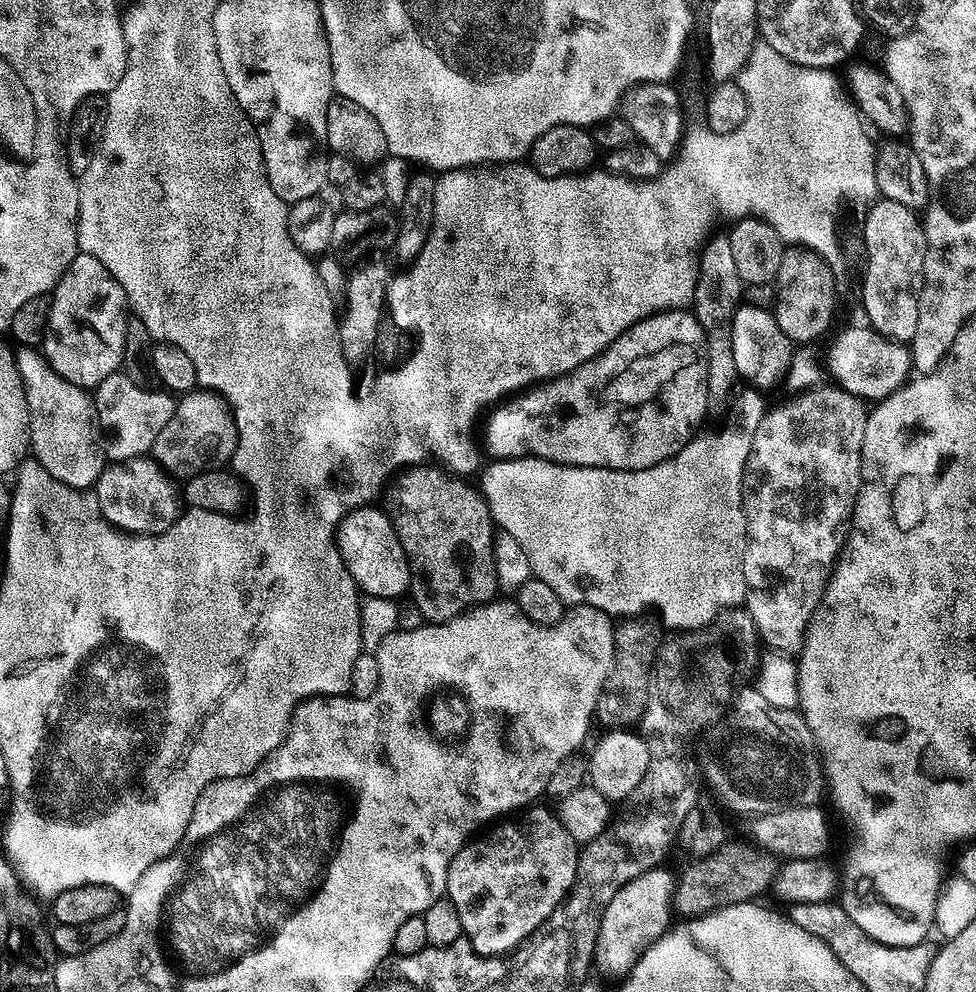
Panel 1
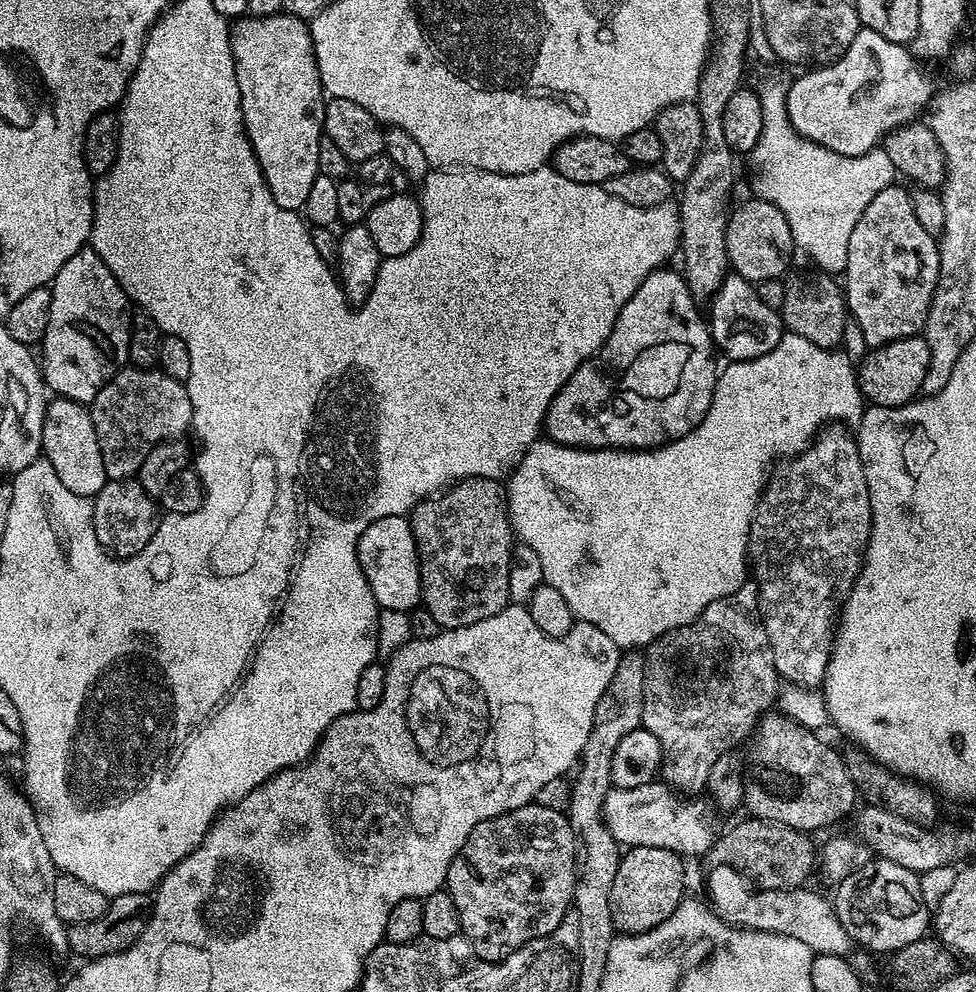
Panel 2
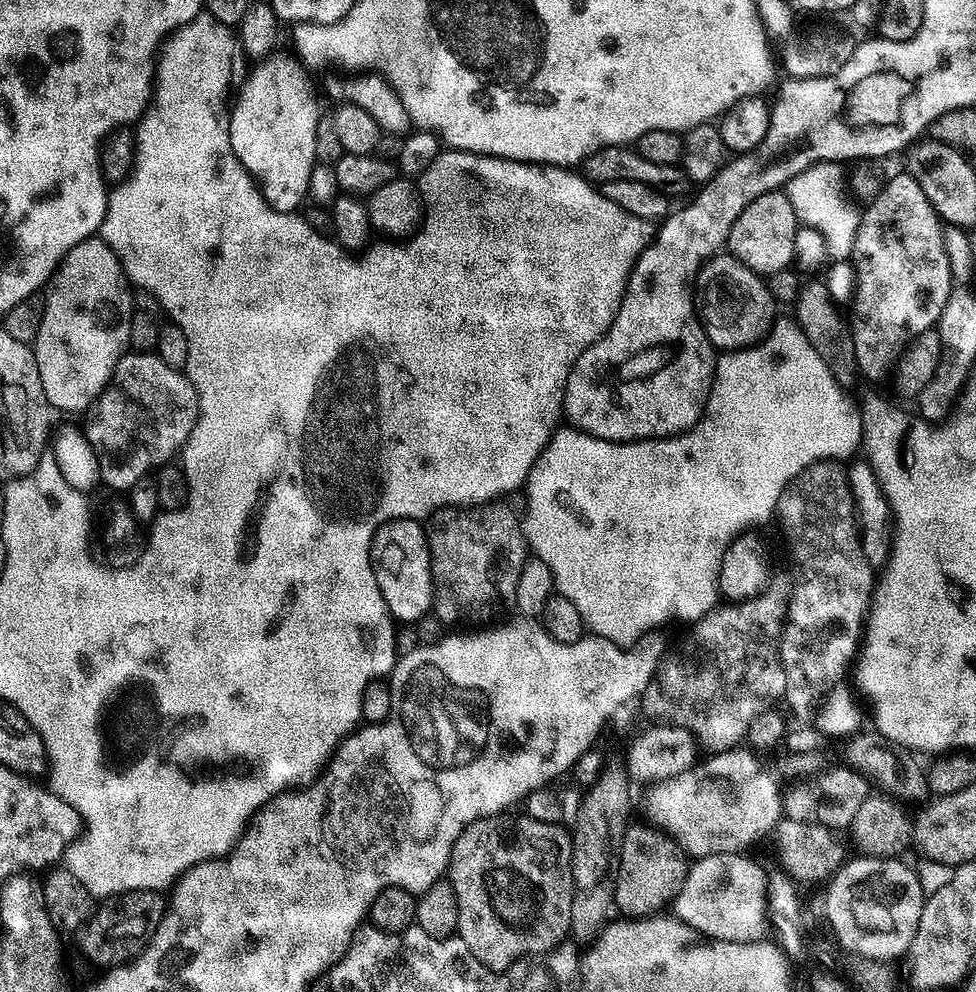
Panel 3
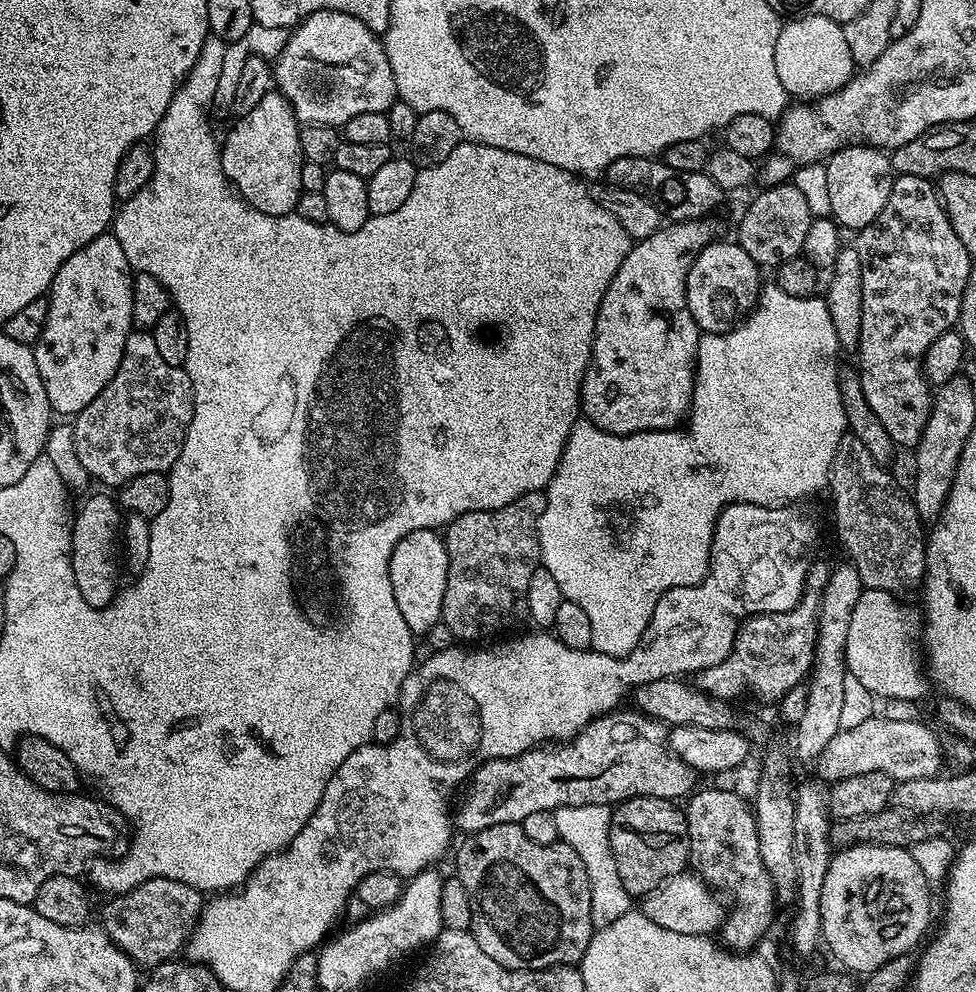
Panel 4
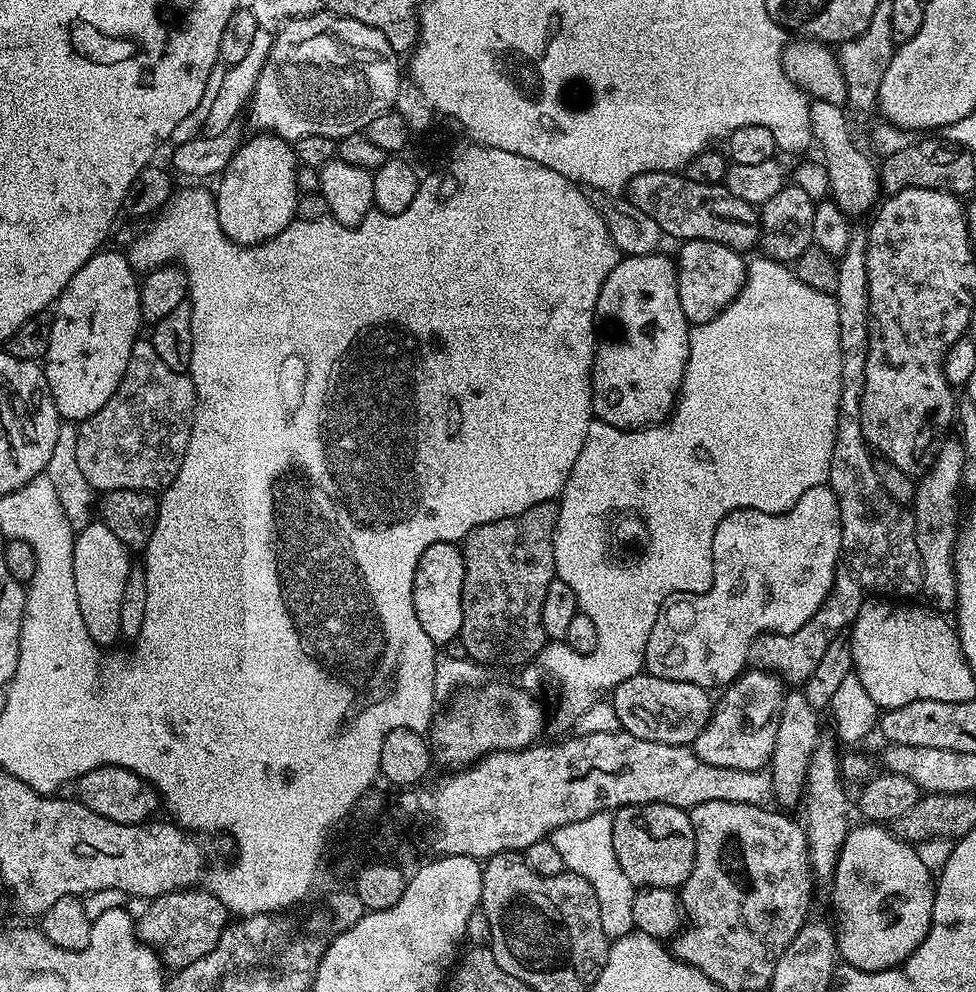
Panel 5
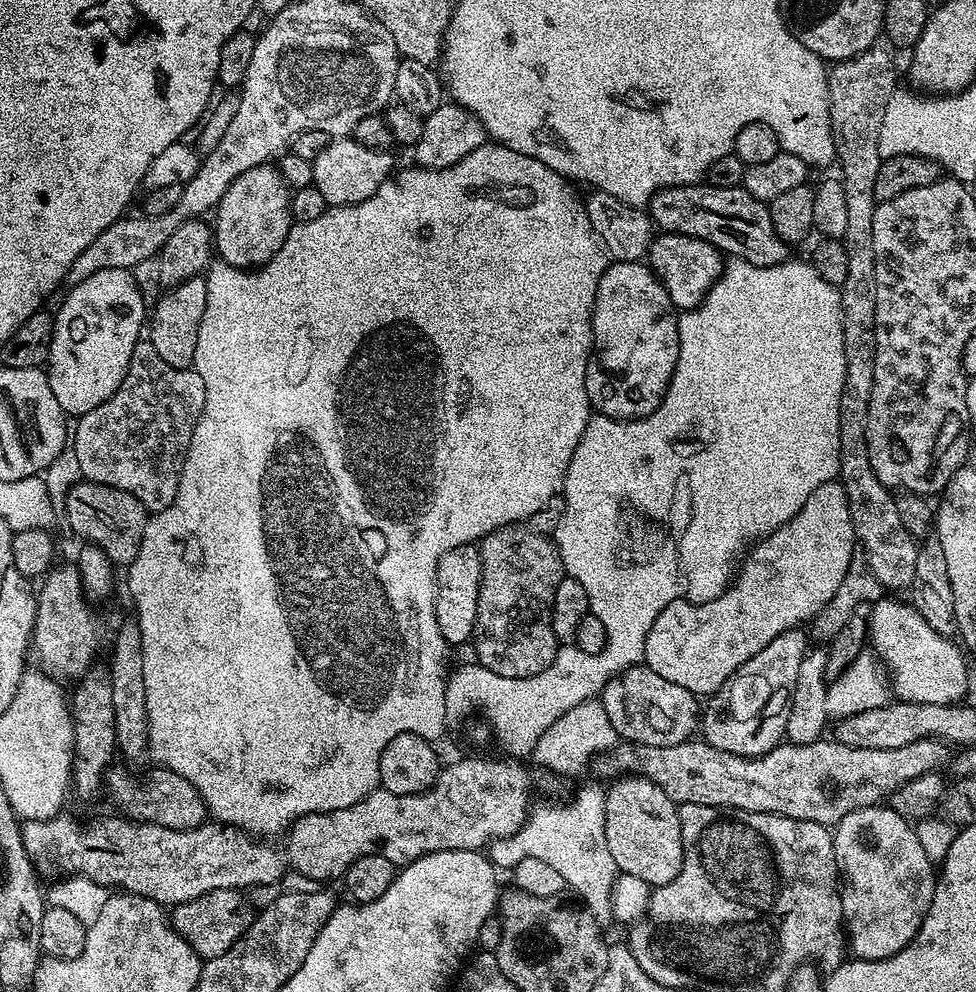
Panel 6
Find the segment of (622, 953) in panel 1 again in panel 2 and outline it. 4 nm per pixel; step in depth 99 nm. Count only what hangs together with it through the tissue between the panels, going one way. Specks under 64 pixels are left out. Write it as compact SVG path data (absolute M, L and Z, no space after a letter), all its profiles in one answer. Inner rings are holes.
M658 846L628 848L621 855L614 886L610 886L610 914L617 933L649 932L674 914L686 896L683 863L680 853Z

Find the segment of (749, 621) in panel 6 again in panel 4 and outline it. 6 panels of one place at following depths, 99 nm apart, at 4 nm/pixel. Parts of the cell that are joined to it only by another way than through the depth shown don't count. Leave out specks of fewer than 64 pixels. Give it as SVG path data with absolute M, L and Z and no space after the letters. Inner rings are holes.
M729 504L720 512L719 518L716 519L716 529L712 535L712 553L708 559L708 575L705 576L701 584L694 588L672 588L662 594L662 598L656 603L656 613L650 618L638 646L629 655L623 657L628 664L628 685L633 690L636 689L636 676L640 676L640 681L644 684L658 682L659 680L671 680L673 678L687 677L687 672L699 674L704 668L718 666L730 654L730 650L736 641L736 634L740 631L740 625L745 620L761 614L779 614L782 612L791 612L797 604L801 603L808 583L808 574L812 570L814 557L812 551L816 548L816 524L804 512L795 512L795 507L787 508L767 508L757 504Z

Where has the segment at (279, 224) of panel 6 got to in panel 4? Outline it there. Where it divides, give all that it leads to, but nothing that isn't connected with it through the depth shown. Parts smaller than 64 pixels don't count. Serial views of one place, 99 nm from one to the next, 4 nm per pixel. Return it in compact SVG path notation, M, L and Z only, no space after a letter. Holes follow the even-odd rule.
M276 90L269 92L244 119L246 119L244 125L237 132L230 133L228 141L223 141L222 144L220 161L226 178L251 208L257 208L259 212L265 212L268 216L291 216L301 207L300 193L304 191L306 161L300 145L302 125L292 107L288 105L287 98Z

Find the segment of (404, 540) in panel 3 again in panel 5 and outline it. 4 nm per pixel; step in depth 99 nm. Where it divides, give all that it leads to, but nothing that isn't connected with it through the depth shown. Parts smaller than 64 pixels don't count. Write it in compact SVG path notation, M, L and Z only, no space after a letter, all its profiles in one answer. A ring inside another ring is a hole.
M434 542L422 554L416 567L416 577L412 587L414 610L422 630L438 646L448 646L460 635L462 626L462 586L464 585L464 553L456 544Z

